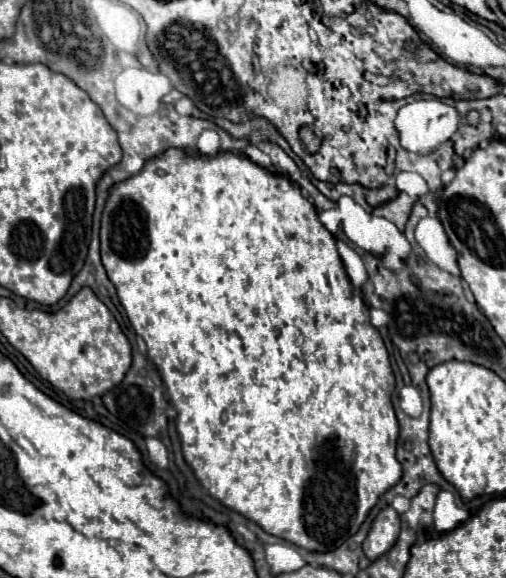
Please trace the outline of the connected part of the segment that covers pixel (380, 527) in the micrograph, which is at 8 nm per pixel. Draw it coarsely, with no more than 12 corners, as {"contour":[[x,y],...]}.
{"contour":[[385,506],[363,542],[373,562],[393,548],[399,514]]}

